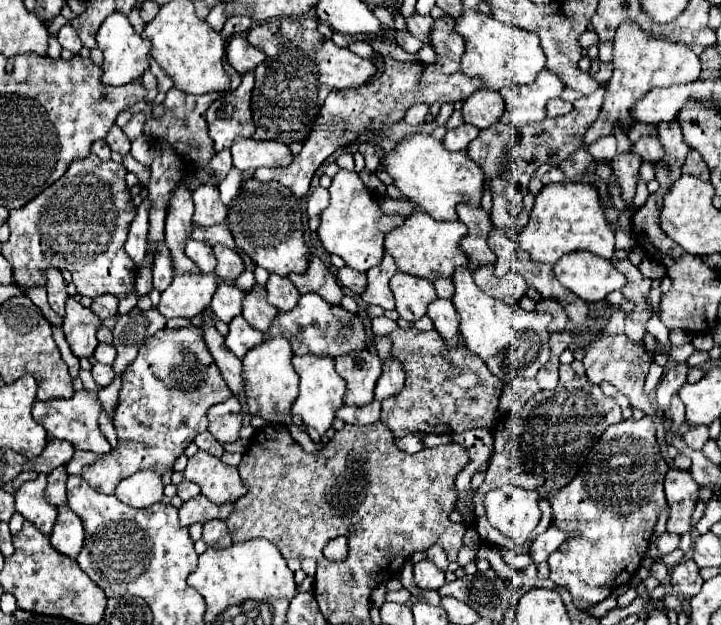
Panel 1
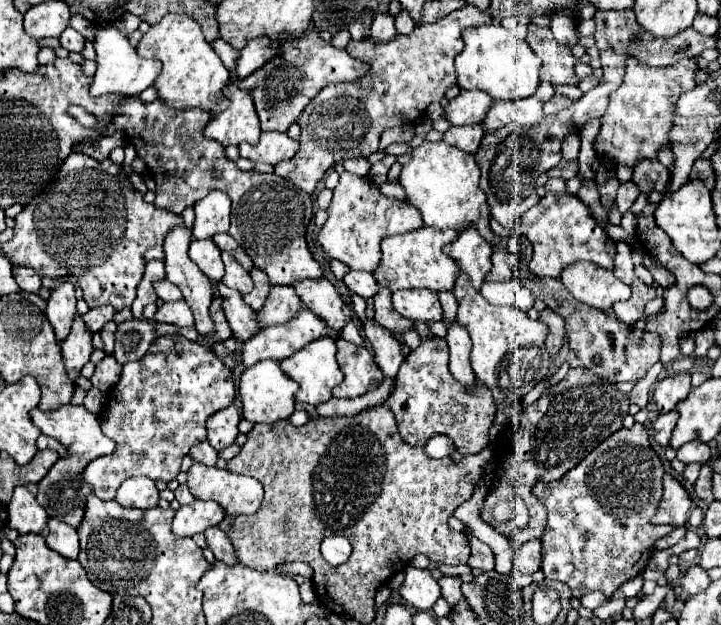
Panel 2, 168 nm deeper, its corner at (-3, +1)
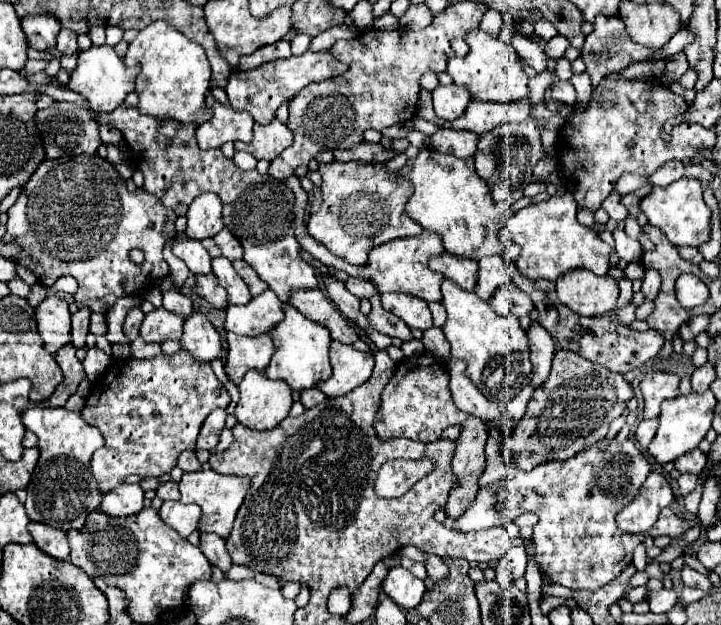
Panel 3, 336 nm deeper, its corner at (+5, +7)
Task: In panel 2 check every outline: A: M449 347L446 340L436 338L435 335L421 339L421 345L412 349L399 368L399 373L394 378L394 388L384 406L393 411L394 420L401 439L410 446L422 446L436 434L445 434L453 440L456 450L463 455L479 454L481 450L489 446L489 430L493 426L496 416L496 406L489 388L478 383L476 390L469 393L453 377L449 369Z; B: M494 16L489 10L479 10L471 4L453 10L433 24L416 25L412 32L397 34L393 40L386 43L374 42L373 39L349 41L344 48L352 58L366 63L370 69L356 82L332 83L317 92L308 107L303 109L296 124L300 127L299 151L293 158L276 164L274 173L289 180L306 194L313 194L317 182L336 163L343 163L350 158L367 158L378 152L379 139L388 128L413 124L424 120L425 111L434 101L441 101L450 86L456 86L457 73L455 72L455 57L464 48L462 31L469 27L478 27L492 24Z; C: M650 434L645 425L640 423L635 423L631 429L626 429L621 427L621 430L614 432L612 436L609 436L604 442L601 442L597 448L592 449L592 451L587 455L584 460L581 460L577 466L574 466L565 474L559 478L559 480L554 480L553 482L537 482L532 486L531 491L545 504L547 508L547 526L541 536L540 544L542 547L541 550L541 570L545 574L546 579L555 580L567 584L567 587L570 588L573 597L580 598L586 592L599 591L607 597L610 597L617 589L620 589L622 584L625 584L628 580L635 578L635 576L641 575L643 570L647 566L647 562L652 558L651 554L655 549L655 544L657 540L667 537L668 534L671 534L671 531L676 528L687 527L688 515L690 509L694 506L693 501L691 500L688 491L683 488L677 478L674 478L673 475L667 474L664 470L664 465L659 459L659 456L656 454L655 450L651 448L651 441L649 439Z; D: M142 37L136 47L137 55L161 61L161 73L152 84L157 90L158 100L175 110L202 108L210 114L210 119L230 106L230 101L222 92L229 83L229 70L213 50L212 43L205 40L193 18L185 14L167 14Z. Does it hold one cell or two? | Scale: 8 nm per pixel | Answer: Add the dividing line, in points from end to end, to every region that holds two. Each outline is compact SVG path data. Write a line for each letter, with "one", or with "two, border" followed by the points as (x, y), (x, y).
A: one
B: one
C: two, border (665, 472), (661, 478), (661, 497), (649, 521), (652, 524), (672, 524), (676, 527)
D: one

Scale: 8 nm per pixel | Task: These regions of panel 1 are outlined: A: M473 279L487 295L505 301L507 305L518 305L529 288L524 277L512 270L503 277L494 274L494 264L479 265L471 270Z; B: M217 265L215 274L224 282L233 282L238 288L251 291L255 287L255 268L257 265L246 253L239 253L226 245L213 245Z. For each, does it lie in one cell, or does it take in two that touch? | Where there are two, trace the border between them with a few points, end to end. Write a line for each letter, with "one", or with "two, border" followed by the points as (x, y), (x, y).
A: one
B: two, border (242, 253), (243, 269), (233, 282)

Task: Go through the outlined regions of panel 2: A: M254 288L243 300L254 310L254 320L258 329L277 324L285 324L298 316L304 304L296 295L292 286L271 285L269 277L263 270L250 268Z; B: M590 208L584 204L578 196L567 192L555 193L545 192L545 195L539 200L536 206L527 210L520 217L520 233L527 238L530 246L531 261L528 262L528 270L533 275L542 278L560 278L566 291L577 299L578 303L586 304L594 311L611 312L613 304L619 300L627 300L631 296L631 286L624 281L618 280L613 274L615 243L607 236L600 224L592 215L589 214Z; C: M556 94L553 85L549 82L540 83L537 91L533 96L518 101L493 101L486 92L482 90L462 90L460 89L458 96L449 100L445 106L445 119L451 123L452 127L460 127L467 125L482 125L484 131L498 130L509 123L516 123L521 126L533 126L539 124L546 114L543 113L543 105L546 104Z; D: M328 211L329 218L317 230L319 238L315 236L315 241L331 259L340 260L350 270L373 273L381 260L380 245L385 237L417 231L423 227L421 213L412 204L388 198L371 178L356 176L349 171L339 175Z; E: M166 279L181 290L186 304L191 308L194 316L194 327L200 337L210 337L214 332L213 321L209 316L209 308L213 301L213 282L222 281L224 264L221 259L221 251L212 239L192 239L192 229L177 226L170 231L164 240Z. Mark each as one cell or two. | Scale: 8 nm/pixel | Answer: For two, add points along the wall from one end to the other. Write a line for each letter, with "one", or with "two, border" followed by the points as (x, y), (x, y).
A: two, border (272, 285), (264, 303), (254, 312)
B: two, border (611, 270), (591, 262), (582, 261), (571, 263), (560, 274), (560, 277)
C: two, border (494, 101), (488, 107), (486, 114), (480, 122), (481, 124)
D: one
E: two, border (192, 239), (188, 245), (187, 255), (210, 281)

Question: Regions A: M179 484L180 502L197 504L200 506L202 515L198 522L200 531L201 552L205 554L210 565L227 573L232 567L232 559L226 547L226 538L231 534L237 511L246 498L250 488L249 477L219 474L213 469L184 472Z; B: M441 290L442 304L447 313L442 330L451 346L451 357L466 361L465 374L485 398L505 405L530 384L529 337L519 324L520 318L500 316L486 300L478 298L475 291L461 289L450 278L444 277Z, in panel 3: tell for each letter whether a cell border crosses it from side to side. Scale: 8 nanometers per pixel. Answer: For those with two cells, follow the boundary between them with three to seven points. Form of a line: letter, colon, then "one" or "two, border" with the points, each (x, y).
A: two, border (200, 533), (202, 531), (214, 532), (225, 539)
B: one

